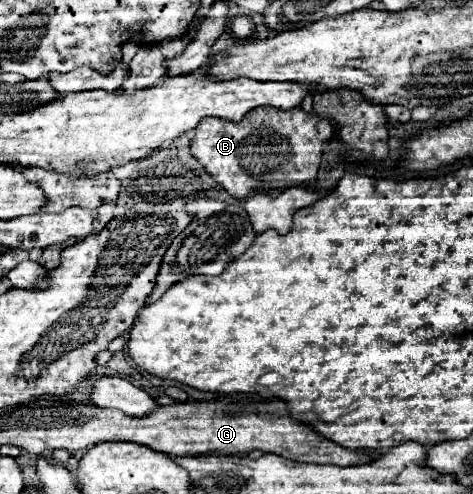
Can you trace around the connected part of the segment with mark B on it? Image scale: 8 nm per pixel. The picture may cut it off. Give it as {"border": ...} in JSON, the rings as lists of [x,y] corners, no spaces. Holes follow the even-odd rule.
{"border":[[[257,107],[239,123],[215,117],[203,119],[191,139],[191,153],[235,199],[245,199],[253,191],[271,191],[271,195],[275,195],[293,185],[313,185],[317,181],[317,167],[323,147],[333,135],[333,125],[329,119],[315,113],[305,113],[299,107],[289,113],[275,107]],[[289,113],[293,115],[293,125],[289,125]],[[281,115],[285,117],[281,119]],[[255,147],[263,149],[251,151]]]}

